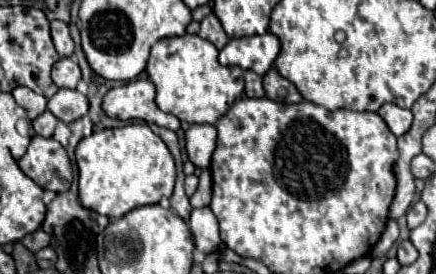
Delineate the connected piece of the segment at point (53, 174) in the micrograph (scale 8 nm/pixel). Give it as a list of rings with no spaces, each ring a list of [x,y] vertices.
[[[34,136],[28,152],[18,160],[18,166],[44,190],[64,192],[72,184],[72,166],[68,154],[54,138]]]

